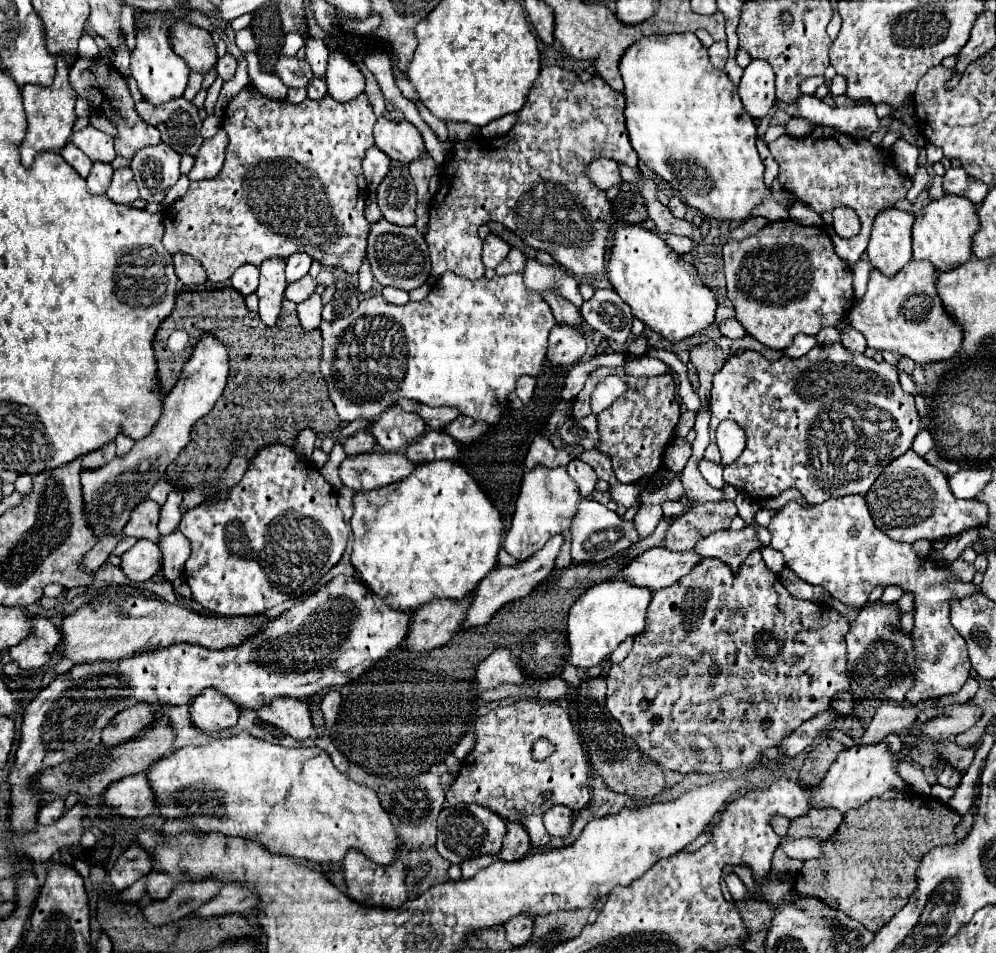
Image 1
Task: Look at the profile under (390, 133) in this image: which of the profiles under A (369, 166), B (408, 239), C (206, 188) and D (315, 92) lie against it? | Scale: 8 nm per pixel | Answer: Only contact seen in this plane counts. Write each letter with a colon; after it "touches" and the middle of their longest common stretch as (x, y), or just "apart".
A: touches (382, 151)
B: apart
C: touches (372, 131)
D: apart

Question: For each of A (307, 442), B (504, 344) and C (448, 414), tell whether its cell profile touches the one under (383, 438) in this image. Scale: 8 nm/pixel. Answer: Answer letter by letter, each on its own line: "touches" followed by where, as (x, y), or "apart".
A: apart
B: touches (381, 412)
C: touches (421, 418)

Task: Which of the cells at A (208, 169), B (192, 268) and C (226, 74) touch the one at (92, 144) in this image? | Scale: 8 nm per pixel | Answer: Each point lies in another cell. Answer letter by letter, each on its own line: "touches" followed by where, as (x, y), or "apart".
A: apart
B: apart
C: apart

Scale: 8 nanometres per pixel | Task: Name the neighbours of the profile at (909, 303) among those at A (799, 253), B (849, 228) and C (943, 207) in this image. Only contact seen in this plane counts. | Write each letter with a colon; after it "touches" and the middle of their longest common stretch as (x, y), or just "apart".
A: touches (848, 313)
B: apart
C: touches (928, 262)

